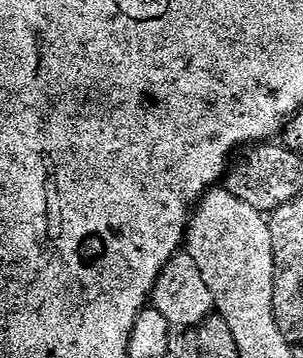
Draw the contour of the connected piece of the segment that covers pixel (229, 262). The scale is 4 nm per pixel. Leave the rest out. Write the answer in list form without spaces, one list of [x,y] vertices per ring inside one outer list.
[[[224,187],[208,190],[196,206],[187,226],[187,251],[211,289],[269,289],[269,273],[275,275],[266,214],[235,199]]]

